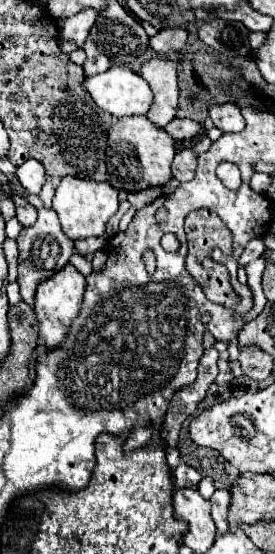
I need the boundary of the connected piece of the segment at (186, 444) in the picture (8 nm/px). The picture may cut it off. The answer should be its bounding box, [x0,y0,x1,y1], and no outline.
[178,419,238,489]

